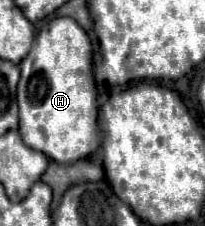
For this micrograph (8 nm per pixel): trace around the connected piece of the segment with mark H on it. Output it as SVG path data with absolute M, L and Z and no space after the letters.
M72 18L50 20L36 36L30 54L19 64L19 133L26 146L44 152L54 162L70 164L90 156L98 142L98 104L92 76L92 46L88 34Z

